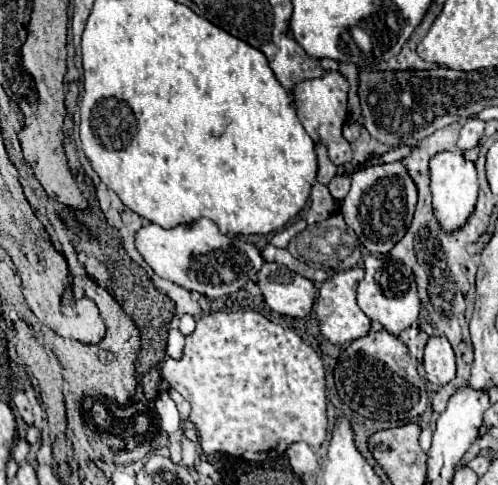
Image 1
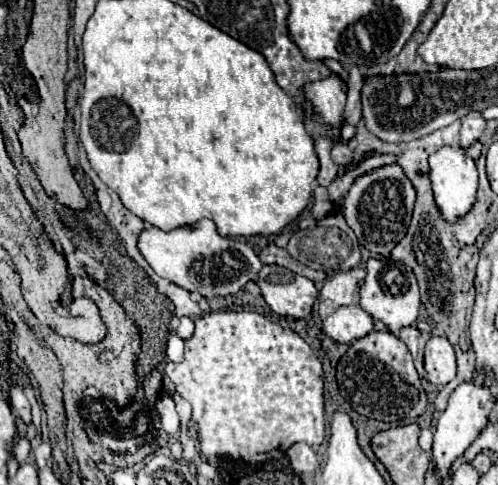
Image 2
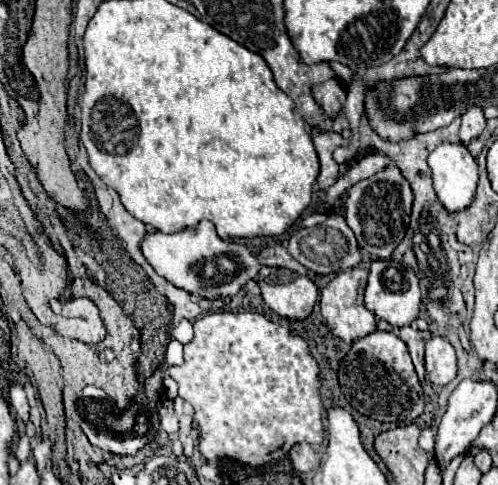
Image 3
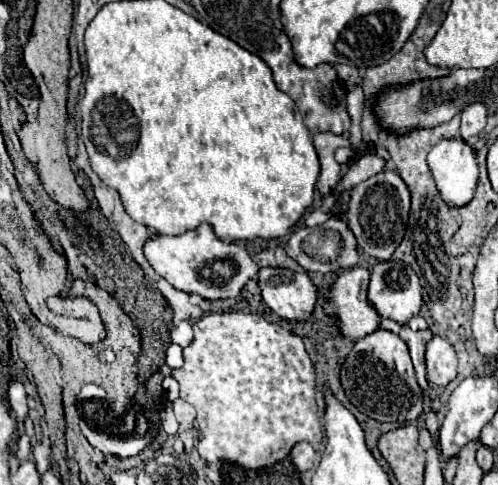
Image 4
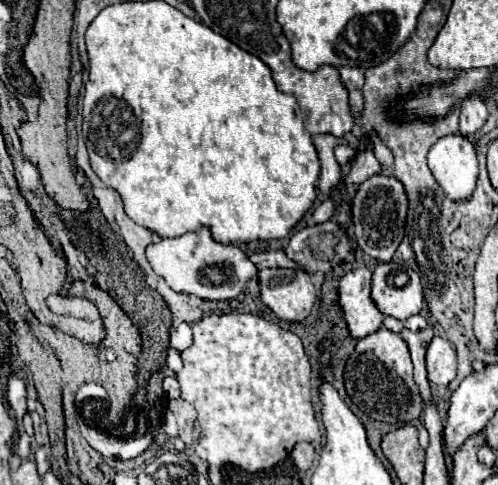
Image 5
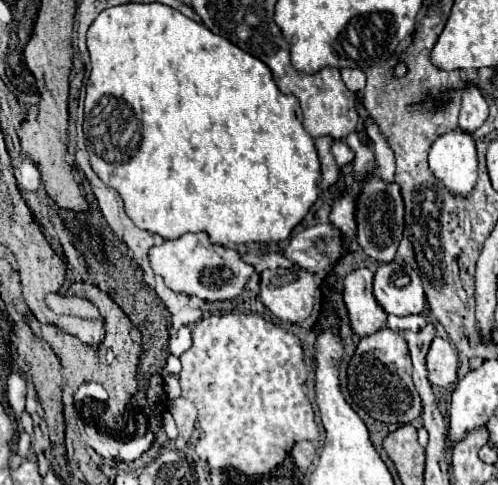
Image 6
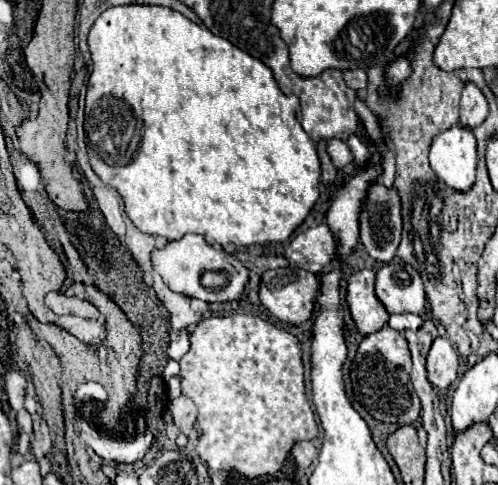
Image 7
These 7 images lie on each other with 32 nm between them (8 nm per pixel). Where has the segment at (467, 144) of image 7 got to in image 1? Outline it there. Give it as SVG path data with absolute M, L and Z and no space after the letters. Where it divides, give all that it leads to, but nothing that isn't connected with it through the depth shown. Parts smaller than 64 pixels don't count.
M444 150L430 158L430 190L432 190L432 206L436 218L440 220L444 230L454 230L466 222L472 214L478 198L478 174L474 162L466 160L462 150Z

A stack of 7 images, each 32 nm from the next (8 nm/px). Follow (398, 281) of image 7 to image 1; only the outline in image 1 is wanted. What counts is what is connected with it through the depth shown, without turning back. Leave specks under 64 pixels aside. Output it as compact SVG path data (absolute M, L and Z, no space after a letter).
M366 256L364 270L366 276L358 286L358 306L370 320L378 320L390 334L398 336L404 328L414 324L420 314L420 298L412 270L388 256Z

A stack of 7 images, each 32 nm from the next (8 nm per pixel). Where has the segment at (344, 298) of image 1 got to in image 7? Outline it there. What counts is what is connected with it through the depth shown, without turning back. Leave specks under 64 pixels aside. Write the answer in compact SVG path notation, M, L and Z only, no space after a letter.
M360 270L352 274L348 282L348 306L350 314L362 334L372 334L378 332L382 326L388 324L388 310L380 300L376 300L374 292L374 282L376 282L376 272L372 270Z

